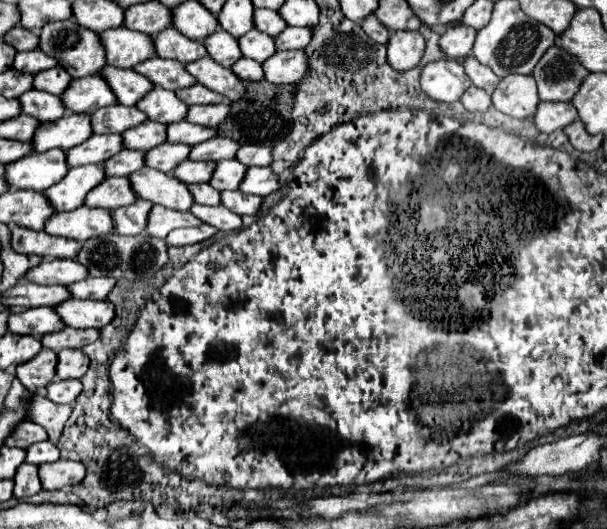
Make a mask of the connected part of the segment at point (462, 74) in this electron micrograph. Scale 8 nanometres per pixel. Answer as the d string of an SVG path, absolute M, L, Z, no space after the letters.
M457 60L431 62L421 72L423 94L437 102L457 102L463 92L471 86L467 72Z

